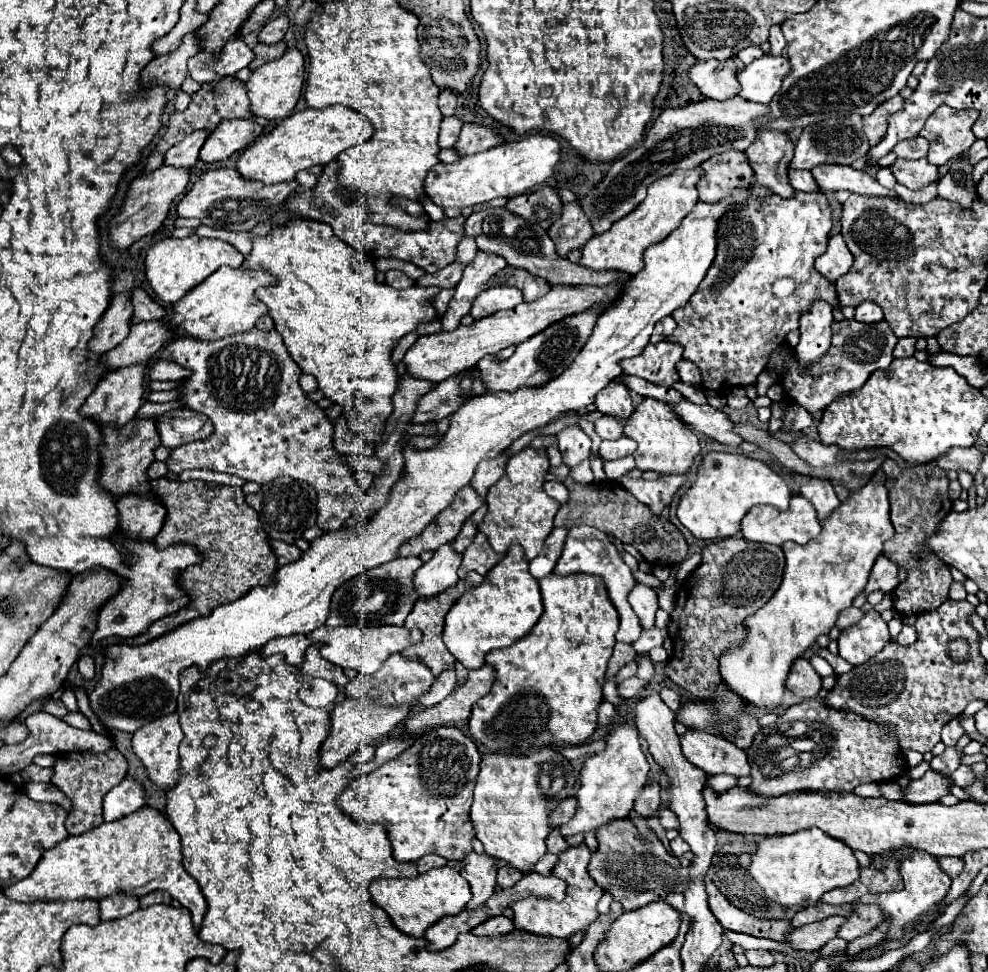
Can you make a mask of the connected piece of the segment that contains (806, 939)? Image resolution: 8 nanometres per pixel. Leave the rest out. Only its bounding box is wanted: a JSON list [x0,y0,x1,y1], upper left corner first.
[784,917,844,951]

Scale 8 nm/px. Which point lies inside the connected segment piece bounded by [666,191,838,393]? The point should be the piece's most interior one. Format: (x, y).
(763, 278)

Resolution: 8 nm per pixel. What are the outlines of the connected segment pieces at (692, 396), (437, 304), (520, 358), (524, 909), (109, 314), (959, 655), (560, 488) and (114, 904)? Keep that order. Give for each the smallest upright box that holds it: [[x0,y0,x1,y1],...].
[[672,381,708,405],[432,289,454,319],[478,305,604,391],[512,843,604,939],[88,293,132,355],[948,639,970,661],[544,481,568,503],[100,893,140,921]]

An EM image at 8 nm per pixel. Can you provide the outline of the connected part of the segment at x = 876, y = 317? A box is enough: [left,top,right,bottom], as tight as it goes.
[854,301,884,323]

